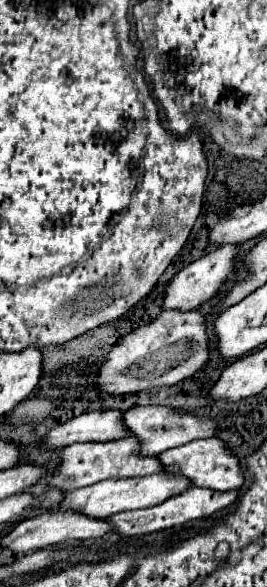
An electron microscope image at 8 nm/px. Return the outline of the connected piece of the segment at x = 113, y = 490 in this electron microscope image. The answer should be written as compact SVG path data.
M153 474L145 478L123 478L117 482L97 482L93 486L85 486L81 490L69 490L65 498L57 504L57 510L81 510L89 518L107 518L121 510L135 510L135 508L149 508L173 494L187 490L181 478L165 478L165 474Z

